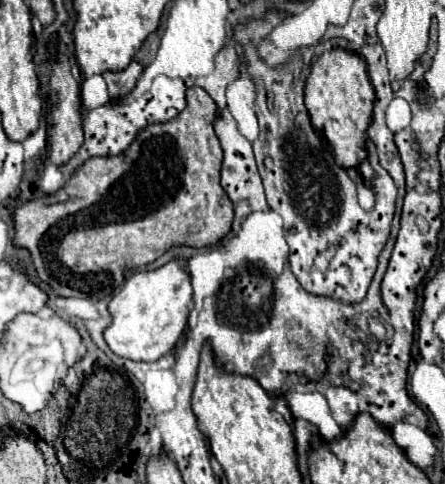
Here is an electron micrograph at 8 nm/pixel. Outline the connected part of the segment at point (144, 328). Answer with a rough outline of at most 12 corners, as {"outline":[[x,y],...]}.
{"outline":[[179,260],[133,274],[107,306],[111,352],[153,362],[193,310]]}

